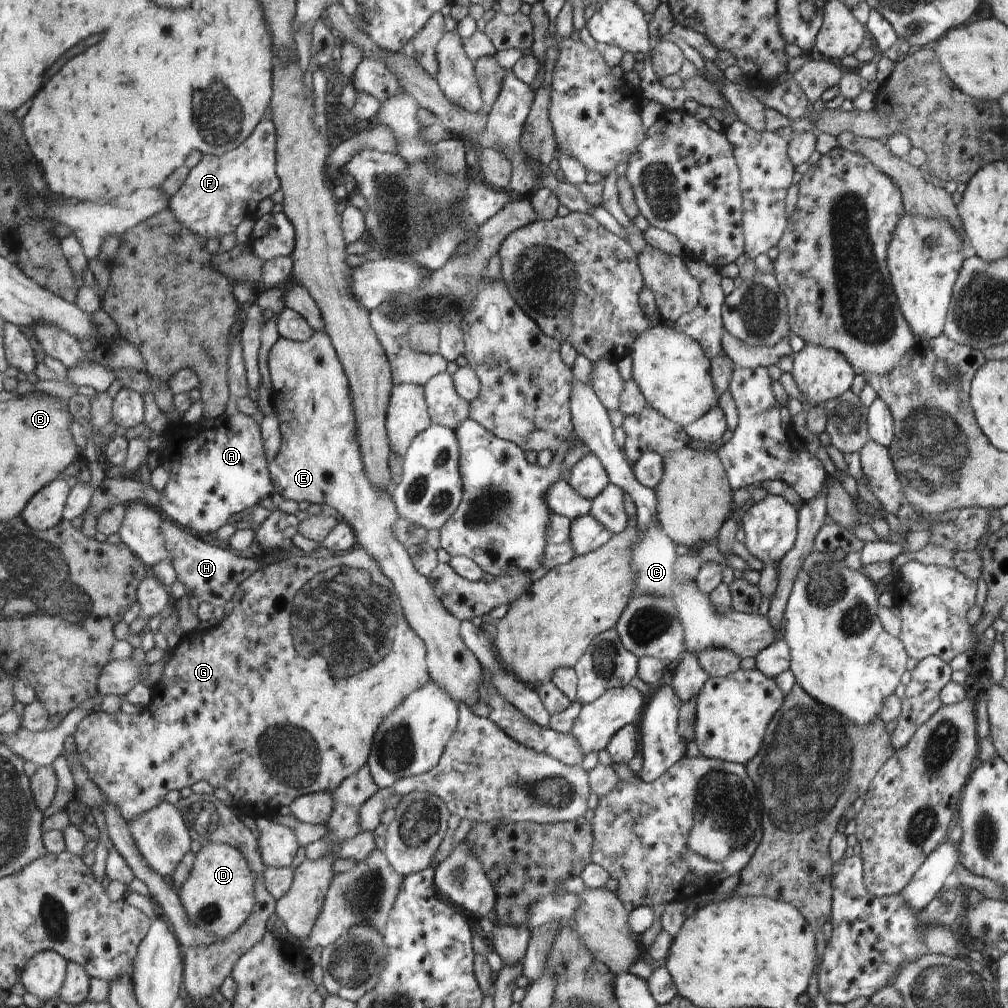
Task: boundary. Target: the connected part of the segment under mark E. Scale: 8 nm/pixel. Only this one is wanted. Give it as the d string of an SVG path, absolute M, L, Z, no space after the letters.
M314 330L306 342L298 342L279 337L268 356L268 370L272 380L272 402L277 412L282 436L279 452L270 463L274 486L278 494L294 502L310 502L324 508L332 507L354 532L358 544L376 562L384 575L394 584L400 600L399 610L404 613L410 627L421 636L429 648L430 679L438 682L454 702L469 702L469 707L478 702L478 686L482 684L482 668L478 658L466 646L461 636L461 620L446 610L440 597L433 590L432 581L414 567L406 546L402 546L394 534L392 526L400 518L390 491L376 490L366 478L360 446L356 440L356 416L344 366L337 358L325 330Z

